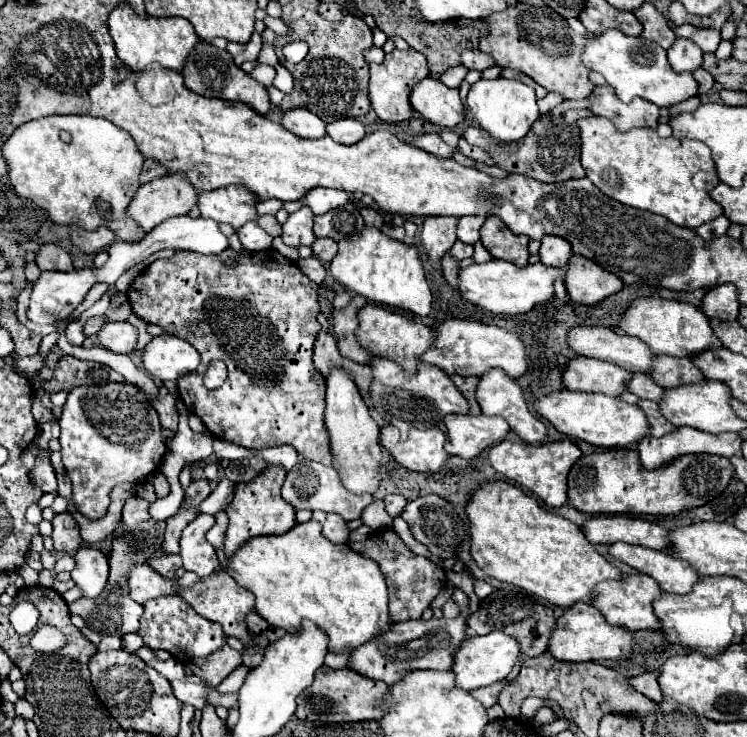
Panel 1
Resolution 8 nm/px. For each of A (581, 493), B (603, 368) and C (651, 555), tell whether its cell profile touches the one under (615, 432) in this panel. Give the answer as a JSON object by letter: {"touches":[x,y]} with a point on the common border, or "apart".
{"A":{"touches":[621,447]},"B":{"touches":[589,392]},"C":"apart"}

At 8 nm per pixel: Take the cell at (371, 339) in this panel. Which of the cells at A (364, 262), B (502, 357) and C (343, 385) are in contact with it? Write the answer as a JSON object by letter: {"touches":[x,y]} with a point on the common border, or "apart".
{"A":{"touches":[380,304]},"B":{"touches":[429,347]},"C":"apart"}

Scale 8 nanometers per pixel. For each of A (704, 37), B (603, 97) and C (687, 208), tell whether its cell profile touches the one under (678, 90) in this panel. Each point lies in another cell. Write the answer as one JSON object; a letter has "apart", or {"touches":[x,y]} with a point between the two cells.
{"A":"apart","B":{"touches":[631,100]},"C":"apart"}

